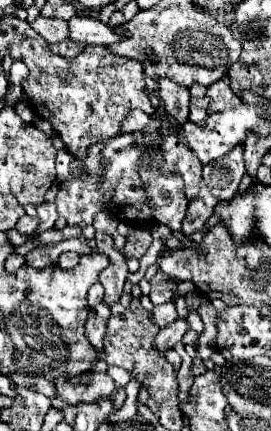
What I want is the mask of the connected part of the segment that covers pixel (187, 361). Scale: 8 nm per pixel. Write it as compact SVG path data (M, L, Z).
M180 341L174 346L174 350L178 352L182 358L181 367L177 373L177 380L179 382L179 406L187 401L189 390L193 384L193 376L191 375L192 358L185 350L185 344Z

